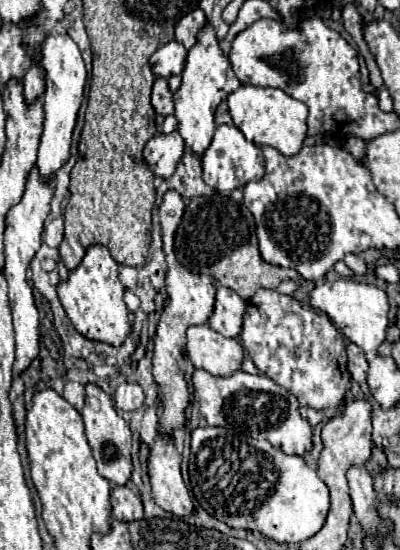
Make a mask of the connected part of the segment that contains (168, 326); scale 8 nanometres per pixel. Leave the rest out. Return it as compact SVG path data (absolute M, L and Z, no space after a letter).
M172 190L164 194L164 202L160 206L160 226L162 226L164 254L168 262L168 272L166 272L168 304L164 306L164 312L158 320L156 338L154 338L154 360L152 360L152 376L160 388L158 402L162 404L158 430L164 436L174 436L176 430L186 428L186 410L190 406L190 392L184 378L184 370L182 366L178 366L178 354L186 356L186 330L196 324L208 324L216 300L216 280L208 274L192 274L178 262L174 254L174 232L182 220L182 214L184 214L184 200L180 198L180 194Z

